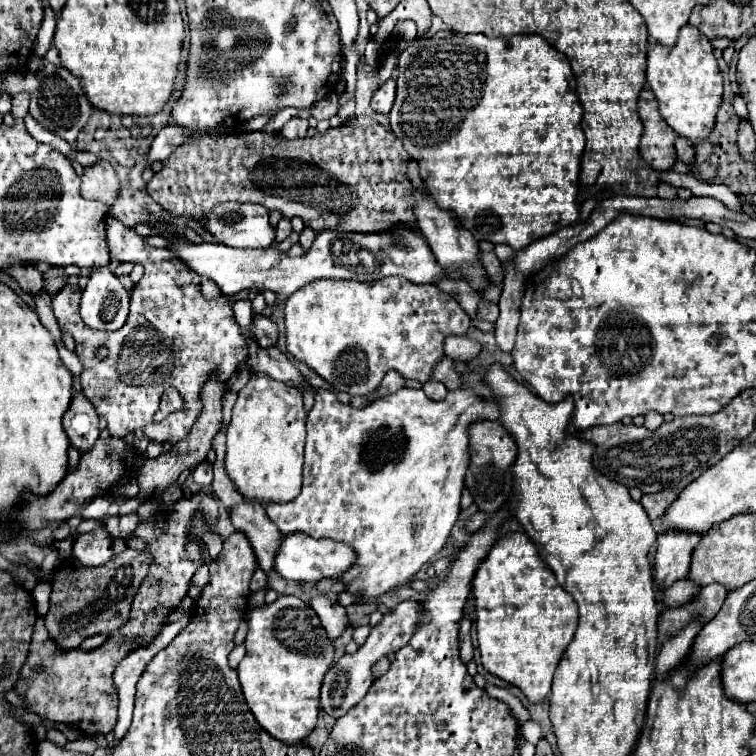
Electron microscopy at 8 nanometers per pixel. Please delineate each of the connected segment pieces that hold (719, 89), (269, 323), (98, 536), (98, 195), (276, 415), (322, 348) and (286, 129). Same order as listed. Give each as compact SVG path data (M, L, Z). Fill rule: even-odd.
M684 25L674 47L654 45L648 51L646 81L656 95L660 115L680 137L692 141L708 139L724 93L724 79L718 69L716 57L712 55L712 45L708 37L704 37L696 27Z
M255 315L253 317L253 328L256 340L262 347L274 347L276 345L275 340L278 338L278 328L270 318Z
M98 527L90 533L84 533L74 541L74 551L72 553L86 567L104 565L114 555L112 535L108 533L106 527Z
M100 161L98 165L84 169L82 197L104 201L104 205L112 207L118 193L120 193L120 183L118 183L118 177L116 177L114 169L110 167L110 163Z
M256 373L238 391L232 421L226 431L224 469L236 491L248 501L288 503L302 489L302 459L306 443L306 411L298 389Z
M398 277L372 283L320 279L304 285L304 289L298 289L286 301L288 353L296 361L306 363L336 391L344 391L348 395L370 395L388 371L396 371L404 379L426 383L432 377L434 367L444 357L444 339L448 335L466 335L468 327L470 317L456 299L450 303L450 295L442 293L436 285L414 285L410 281L400 281Z
M290 119L284 127L282 127L282 135L286 139L298 139L298 137L306 137L306 131L308 131L308 119Z

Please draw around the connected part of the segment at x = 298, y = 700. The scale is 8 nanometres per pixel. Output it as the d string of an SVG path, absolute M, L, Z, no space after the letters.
M282 595L274 603L266 603L254 611L250 611L248 621L248 637L246 637L246 657L238 665L240 685L246 697L250 711L254 713L258 725L266 729L274 739L294 745L302 743L316 727L318 711L320 711L320 687L326 671L334 663L334 645L328 639L318 615L314 609L294 595Z

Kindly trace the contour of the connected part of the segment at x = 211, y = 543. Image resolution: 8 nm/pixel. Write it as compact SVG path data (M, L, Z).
M204 533L202 539L206 541L208 545L208 551L210 551L210 561L216 561L222 553L222 539L216 535L216 533Z

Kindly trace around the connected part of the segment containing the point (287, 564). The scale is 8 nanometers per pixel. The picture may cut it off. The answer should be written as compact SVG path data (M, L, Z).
M294 533L290 537L284 537L280 551L276 555L276 571L284 579L292 579L292 581L300 581L300 583L304 583L304 581L316 583L320 579L338 579L354 563L356 563L356 551L350 545L332 541L332 539L312 539L304 533Z

